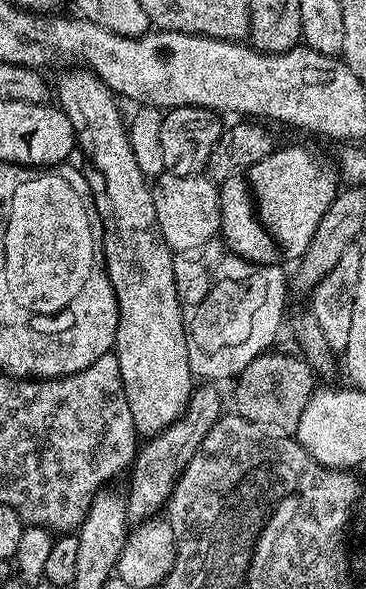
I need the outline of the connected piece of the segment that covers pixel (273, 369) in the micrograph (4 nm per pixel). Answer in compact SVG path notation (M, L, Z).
M266 352L260 354L255 360L251 360L251 364L247 364L247 368L242 374L237 375L235 385L237 385L237 406L236 413L242 414L247 420L258 422L260 426L264 426L273 432L295 432L299 428L299 416L303 416L303 408L307 408L309 397L315 393L315 385L313 386L313 378L315 379L315 371L304 357L296 356L292 358L289 354L273 354L274 352Z

